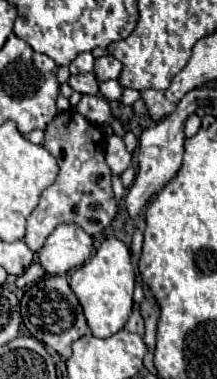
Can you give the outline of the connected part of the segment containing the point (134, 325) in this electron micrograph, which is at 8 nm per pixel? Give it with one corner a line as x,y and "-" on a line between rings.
138,310
132,312
132,316
130,316
128,324
124,326
124,330
128,330
128,332
136,332
136,334
144,334
144,320
142,320
142,316
140,316

